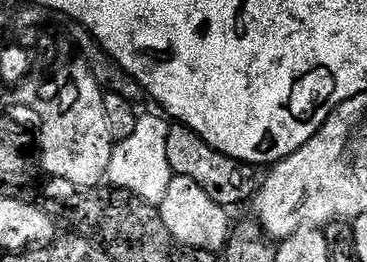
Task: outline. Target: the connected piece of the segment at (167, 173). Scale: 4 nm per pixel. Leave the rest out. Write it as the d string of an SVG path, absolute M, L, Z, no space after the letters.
M143 115L138 119L131 133L114 146L107 174L116 188L125 189L149 205L158 207L167 195L171 178L175 176L167 162L167 131L170 124L164 116L161 117Z

